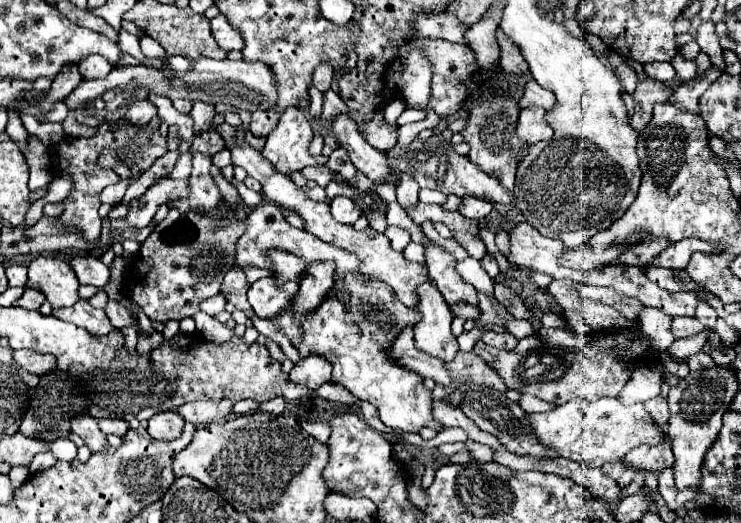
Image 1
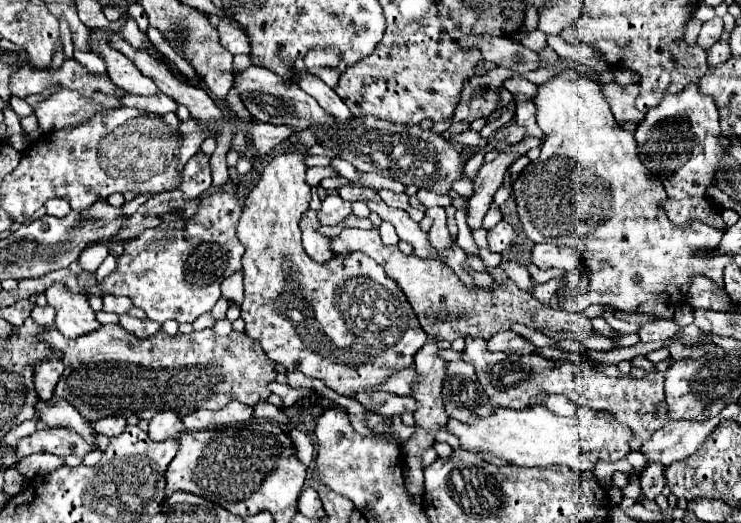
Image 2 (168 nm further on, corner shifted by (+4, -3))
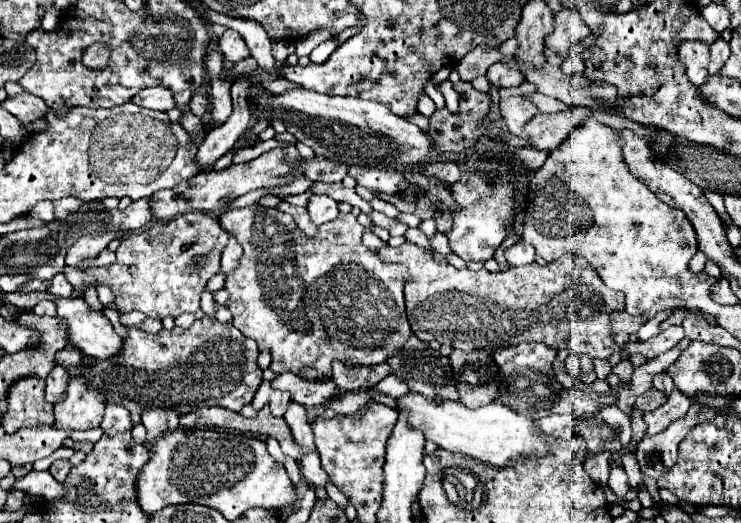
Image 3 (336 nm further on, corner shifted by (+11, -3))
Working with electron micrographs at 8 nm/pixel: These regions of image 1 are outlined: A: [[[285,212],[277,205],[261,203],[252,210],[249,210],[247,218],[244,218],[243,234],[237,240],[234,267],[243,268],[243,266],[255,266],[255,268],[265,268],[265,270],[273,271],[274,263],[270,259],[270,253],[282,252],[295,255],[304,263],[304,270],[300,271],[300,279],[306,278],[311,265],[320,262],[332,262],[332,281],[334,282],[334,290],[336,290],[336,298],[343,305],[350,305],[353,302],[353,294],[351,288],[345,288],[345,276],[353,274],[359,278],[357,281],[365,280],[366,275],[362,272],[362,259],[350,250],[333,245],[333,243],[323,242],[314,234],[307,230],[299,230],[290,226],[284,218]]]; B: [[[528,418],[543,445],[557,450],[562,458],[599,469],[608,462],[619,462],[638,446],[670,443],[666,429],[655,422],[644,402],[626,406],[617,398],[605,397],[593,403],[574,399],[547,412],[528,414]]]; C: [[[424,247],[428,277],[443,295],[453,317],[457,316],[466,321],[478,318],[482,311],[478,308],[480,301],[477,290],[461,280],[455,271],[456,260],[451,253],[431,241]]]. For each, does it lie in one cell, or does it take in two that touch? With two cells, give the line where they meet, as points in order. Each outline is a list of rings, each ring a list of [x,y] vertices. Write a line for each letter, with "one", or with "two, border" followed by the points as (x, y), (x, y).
A: one
B: one
C: two, border (450, 307), (456, 304), (470, 304), (477, 307)

